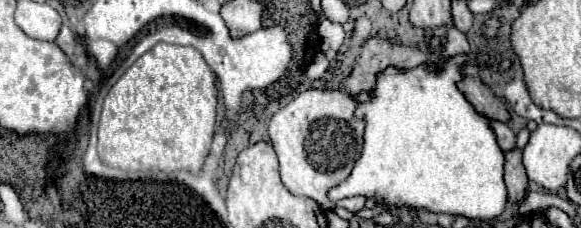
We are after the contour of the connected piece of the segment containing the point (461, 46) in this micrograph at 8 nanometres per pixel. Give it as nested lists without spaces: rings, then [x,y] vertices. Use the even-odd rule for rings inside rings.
[[[449,27],[449,33],[447,33],[447,43],[445,43],[445,51],[441,53],[441,57],[443,57],[443,59],[449,59],[449,57],[459,55],[459,53],[469,53],[469,43],[467,43],[467,37],[465,37],[465,33],[461,33],[459,29]]]

